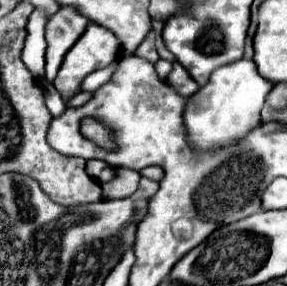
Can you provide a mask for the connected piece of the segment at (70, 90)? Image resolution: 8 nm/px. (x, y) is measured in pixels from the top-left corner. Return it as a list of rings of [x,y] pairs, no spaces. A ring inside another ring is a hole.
[[[89,23],[85,33],[67,51],[53,85],[67,101],[77,93],[81,81],[89,73],[111,65],[119,57],[121,57],[121,43],[115,37],[115,33],[105,29],[103,25]]]

